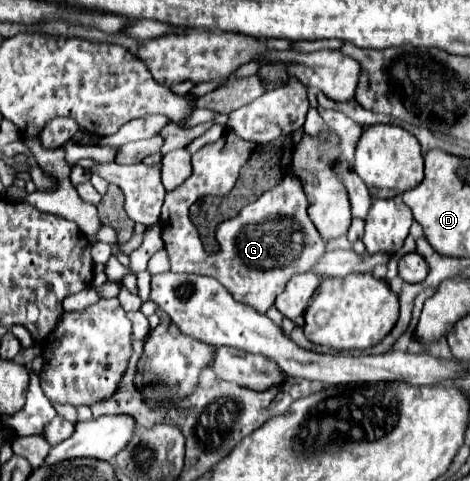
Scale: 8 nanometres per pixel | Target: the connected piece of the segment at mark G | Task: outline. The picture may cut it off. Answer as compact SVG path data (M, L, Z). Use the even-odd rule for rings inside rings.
M225 132L217 142L195 152L191 176L165 196L161 230L171 272L211 276L219 280L235 300L253 306L259 310L259 314L265 314L273 306L275 298L285 290L291 276L309 272L313 264L325 254L325 242L319 238L319 232L307 216L307 200L301 182L293 174L285 174L277 188L267 190L255 204L245 206L235 218L221 222L217 226L217 242L221 246L217 254L211 254L203 248L198 230L189 220L189 206L197 198L225 196L233 190L239 170L247 162L253 148L255 144L241 140L233 132Z

